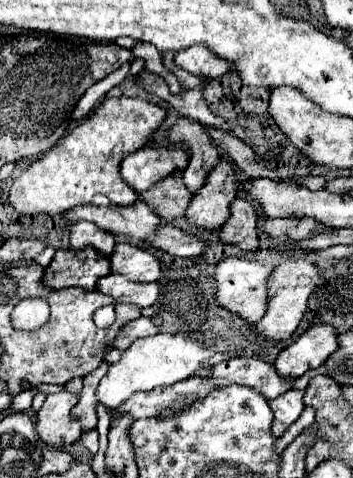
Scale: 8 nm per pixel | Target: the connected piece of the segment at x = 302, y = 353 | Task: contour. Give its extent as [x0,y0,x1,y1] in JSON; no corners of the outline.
[273,324,337,378]

